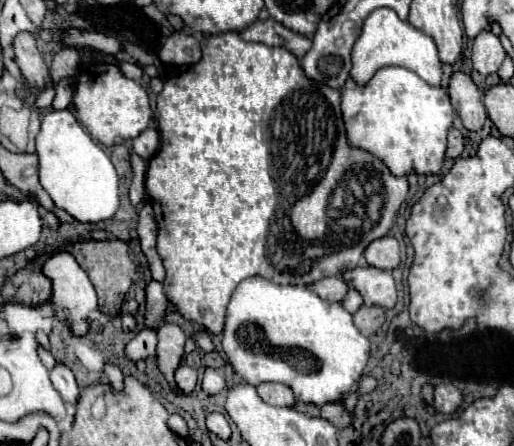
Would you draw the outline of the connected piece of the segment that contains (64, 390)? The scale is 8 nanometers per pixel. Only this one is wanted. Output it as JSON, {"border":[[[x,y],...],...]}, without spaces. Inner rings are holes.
{"border":[[[56,363],[54,369],[50,371],[50,381],[66,403],[76,403],[80,389],[78,389],[78,383],[76,383],[70,367],[66,367],[64,363]]]}

